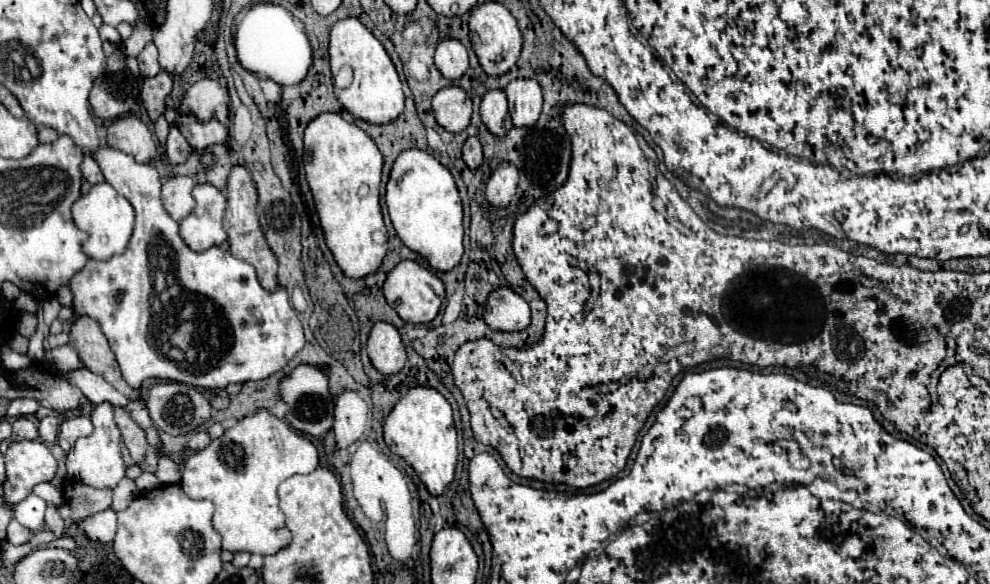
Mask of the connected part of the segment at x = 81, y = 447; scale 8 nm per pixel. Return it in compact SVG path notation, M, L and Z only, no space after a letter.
M102 402L94 408L92 412L92 424L94 424L94 432L88 438L80 438L74 444L74 452L68 452L68 460L66 460L66 468L68 468L68 476L76 482L82 482L86 486L92 488L116 488L118 482L124 478L126 466L124 460L120 456L120 430L114 422L114 406L110 402Z

